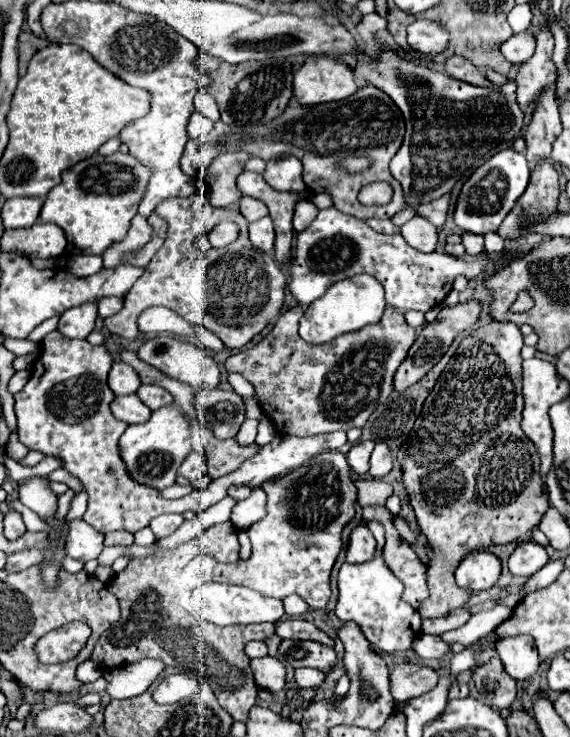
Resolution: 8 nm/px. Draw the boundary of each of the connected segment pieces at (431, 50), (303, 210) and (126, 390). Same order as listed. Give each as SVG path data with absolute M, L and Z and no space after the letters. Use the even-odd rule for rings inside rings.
M418 19L408 25L408 45L424 55L438 55L448 47L448 31L440 21L432 19Z
M308 199L298 201L296 209L294 209L294 231L296 233L304 231L316 219L316 215L318 215L318 209L312 201L308 201Z
M116 361L110 369L108 385L114 391L114 395L130 395L138 391L140 377L136 375L136 371L132 371L132 367L128 367L122 361Z

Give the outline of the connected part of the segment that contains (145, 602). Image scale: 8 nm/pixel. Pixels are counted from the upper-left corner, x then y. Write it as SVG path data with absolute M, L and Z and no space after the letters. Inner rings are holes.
M224 497L214 507L198 513L194 521L184 521L184 525L174 535L156 541L152 547L132 545L132 533L128 531L116 531L106 535L104 541L106 545L122 545L122 547L104 547L102 555L98 557L98 563L108 567L112 567L112 563L122 555L148 555L154 551L156 545L160 547L176 547L180 543L182 545L176 549L160 549L148 557L132 557L130 565L108 583L108 589L120 601L122 617L114 627L110 627L106 633L100 635L98 645L94 647L90 659L96 661L100 667L108 667L108 669L116 669L120 665L128 665L146 657L160 659L166 665L178 669L182 669L184 663L196 663L196 671L200 671L210 683L210 687L218 691L216 699L220 707L226 709L234 721L246 721L250 707L256 703L256 683L250 671L250 663L248 663L250 659L244 653L244 645L252 639L270 637L276 625L250 623L250 625L216 627L210 621L202 619L200 611L202 607L206 607L206 601L210 597L210 585L222 581L200 581L198 563L196 563L198 557L212 555L212 559L220 561L224 567L240 565L242 560L239 559L240 545L238 545L236 529L228 521L234 505L236 499Z

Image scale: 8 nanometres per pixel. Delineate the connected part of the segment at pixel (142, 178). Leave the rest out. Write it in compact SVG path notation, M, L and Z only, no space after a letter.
M116 151L108 157L96 153L64 171L62 181L48 193L42 205L40 221L62 227L68 243L78 251L102 255L112 243L126 237L150 177L152 169L144 167L130 153Z

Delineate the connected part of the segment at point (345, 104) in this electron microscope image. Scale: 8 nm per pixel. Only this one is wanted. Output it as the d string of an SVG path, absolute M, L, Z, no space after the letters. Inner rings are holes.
M368 85L358 89L354 95L350 95L344 101L336 103L322 103L314 107L288 107L280 117L276 117L272 123L262 125L242 125L232 127L224 125L222 121L214 123L214 131L200 137L190 139L184 157L180 161L180 167L186 175L204 171L212 159L224 151L238 151L244 149L250 155L256 155L264 161L280 155L294 155L302 161L304 171L304 183L310 193L328 193L334 201L334 207L342 213L354 215L356 219L390 219L396 211L404 207L404 197L400 183L390 175L388 163L396 155L396 151L402 145L404 137L404 119L400 109L384 95L380 89ZM344 155L368 155L374 159L374 165L362 175L362 177L342 177L342 171L336 169L336 159ZM386 181L392 187L392 199L388 205L362 205L358 201L358 193L364 185Z

